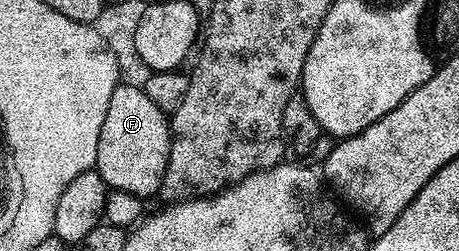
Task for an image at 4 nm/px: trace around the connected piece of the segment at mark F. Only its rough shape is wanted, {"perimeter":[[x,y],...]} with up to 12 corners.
{"perimeter":[[141,85],[108,100],[94,165],[107,187],[152,199],[170,120]]}

